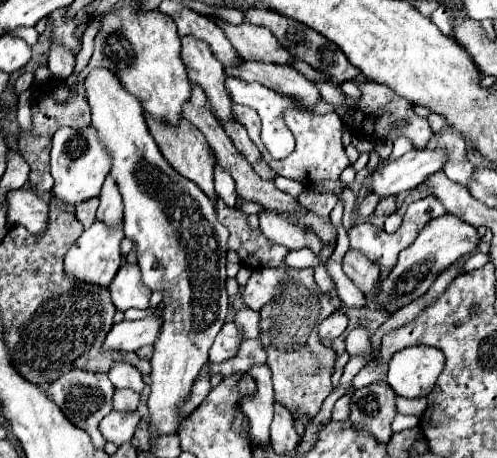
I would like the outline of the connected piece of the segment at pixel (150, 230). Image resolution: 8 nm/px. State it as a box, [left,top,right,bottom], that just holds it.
[84,67,228,437]

